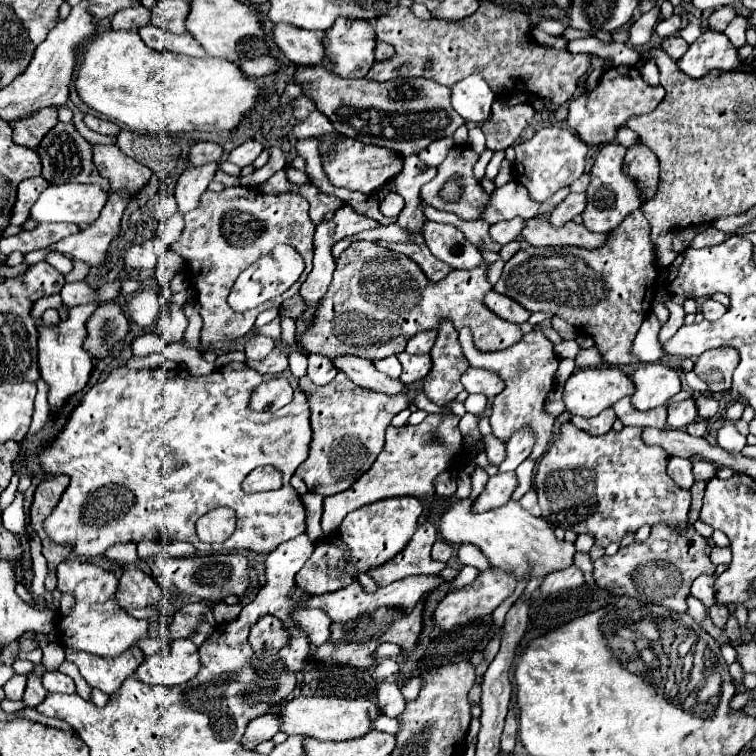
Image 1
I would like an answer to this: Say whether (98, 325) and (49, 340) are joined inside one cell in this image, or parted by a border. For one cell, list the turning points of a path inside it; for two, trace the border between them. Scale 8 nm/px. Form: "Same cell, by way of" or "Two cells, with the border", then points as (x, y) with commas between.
Two cells, with the border (95, 362), (93, 362), (93, 358), (90, 357), (90, 354), (83, 346), (87, 335), (85, 324), (98, 305), (110, 303), (110, 301), (114, 300)

